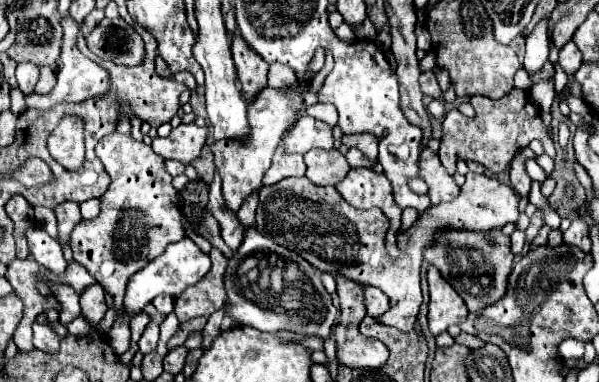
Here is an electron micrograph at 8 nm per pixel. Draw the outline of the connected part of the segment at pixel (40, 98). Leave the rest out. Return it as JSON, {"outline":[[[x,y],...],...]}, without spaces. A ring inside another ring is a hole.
{"outline":[[[71,16],[61,18],[61,26],[63,26],[63,46],[61,48],[61,58],[59,58],[59,70],[57,70],[57,84],[49,94],[29,94],[25,96],[27,108],[39,108],[39,110],[47,110],[57,102],[73,102],[73,100],[85,100],[85,98],[95,97],[95,94],[101,94],[99,90],[107,90],[109,88],[109,74],[99,66],[93,64],[89,58],[85,58],[77,48],[75,48],[75,40],[79,34],[79,26],[71,20]]]}

